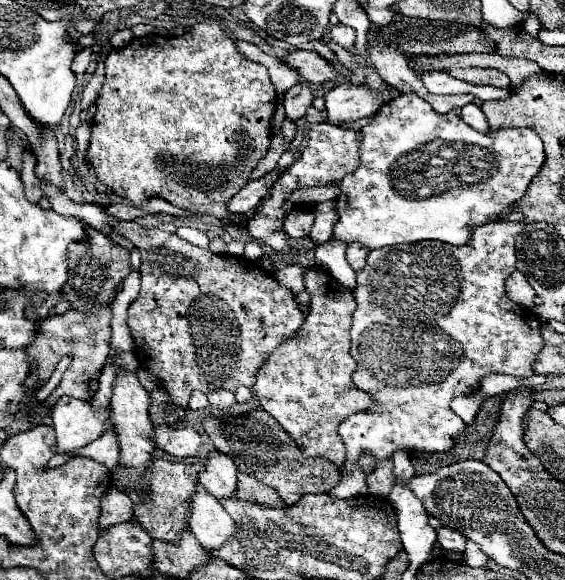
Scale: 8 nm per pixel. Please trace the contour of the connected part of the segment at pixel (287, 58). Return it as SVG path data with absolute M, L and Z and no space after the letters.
M290 50L282 56L284 64L294 68L306 82L310 84L324 84L332 80L338 70L332 66L332 62L324 60L318 52L308 50Z

